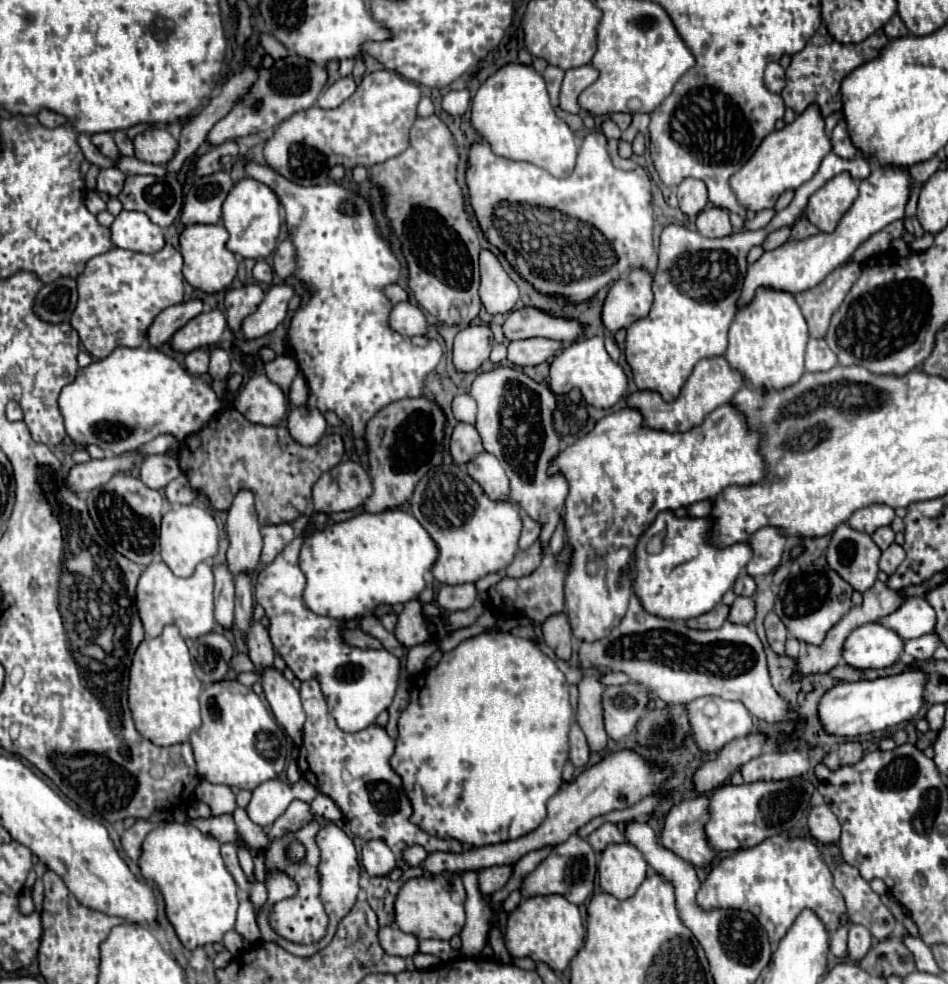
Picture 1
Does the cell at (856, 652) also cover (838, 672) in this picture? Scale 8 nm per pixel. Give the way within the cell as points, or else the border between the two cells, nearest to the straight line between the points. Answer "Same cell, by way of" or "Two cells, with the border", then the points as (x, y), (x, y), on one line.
Two cells, with the border (843, 661), (844, 664), (850, 665), (851, 667), (855, 667), (855, 669), (878, 670)

